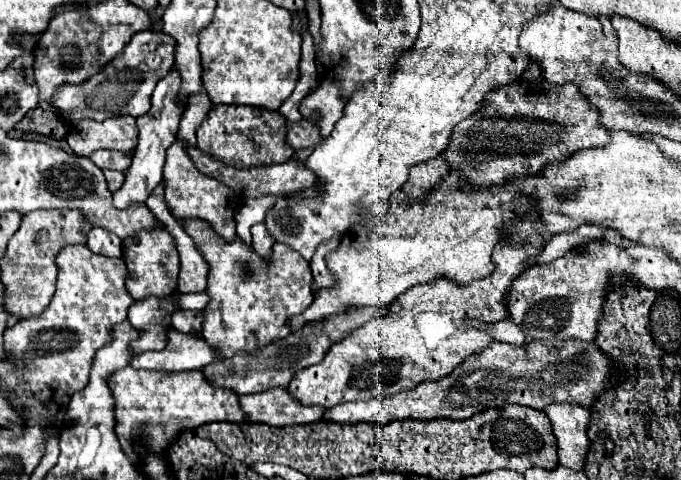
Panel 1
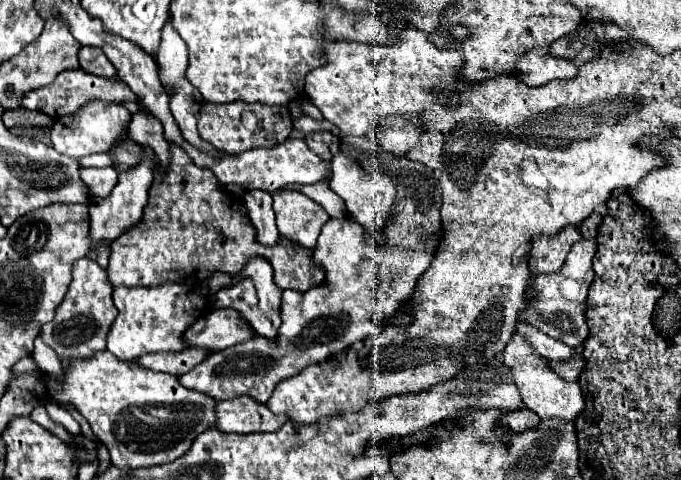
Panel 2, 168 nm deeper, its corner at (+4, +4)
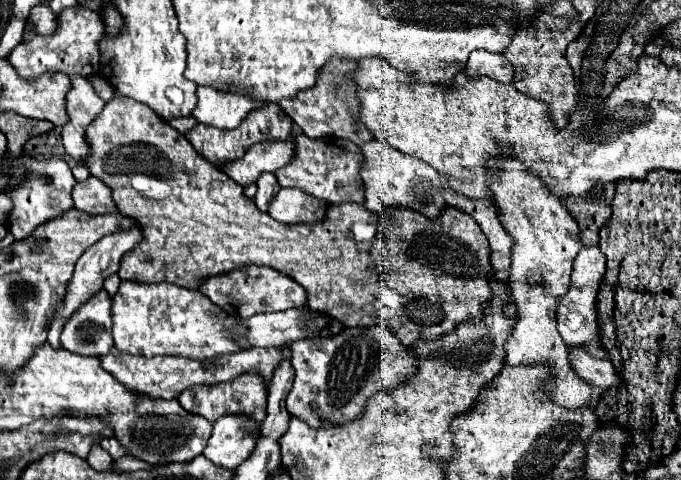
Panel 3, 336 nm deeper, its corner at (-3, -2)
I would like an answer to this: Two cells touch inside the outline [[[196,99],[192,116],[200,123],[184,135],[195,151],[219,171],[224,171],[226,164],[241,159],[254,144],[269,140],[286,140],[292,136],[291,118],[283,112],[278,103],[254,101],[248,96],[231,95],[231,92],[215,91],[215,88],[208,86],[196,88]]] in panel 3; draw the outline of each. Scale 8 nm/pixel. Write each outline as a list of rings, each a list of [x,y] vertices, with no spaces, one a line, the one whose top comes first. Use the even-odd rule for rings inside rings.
[[[198,86],[196,88],[196,107],[192,116],[201,124],[220,129],[239,127],[247,113],[264,106],[264,101],[254,101],[243,95],[215,91],[215,88]]]
[[[265,102],[264,106],[248,112],[247,117],[237,128],[220,129],[199,123],[184,135],[200,156],[203,156],[213,167],[217,167],[219,171],[224,171],[226,164],[241,159],[254,144],[269,140],[286,140],[287,137],[292,136],[291,125],[291,118],[287,116],[286,112],[283,112],[278,103]]]

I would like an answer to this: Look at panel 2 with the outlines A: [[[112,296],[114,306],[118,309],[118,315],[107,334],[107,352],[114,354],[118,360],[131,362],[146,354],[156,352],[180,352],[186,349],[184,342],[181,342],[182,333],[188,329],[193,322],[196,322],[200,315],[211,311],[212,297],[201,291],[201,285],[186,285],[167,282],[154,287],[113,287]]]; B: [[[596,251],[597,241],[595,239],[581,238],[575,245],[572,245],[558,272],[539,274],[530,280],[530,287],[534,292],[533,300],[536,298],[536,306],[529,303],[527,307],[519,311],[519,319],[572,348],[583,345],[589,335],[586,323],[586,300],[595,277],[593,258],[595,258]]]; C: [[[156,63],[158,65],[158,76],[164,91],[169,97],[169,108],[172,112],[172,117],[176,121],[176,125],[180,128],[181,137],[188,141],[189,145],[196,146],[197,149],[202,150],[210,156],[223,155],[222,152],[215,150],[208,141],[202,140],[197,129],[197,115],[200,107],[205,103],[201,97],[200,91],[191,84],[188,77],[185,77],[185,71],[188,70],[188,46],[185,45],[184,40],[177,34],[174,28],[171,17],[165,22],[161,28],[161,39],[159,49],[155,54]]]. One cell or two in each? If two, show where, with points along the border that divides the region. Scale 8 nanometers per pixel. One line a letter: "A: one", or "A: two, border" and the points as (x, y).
A: one
B: one
C: one

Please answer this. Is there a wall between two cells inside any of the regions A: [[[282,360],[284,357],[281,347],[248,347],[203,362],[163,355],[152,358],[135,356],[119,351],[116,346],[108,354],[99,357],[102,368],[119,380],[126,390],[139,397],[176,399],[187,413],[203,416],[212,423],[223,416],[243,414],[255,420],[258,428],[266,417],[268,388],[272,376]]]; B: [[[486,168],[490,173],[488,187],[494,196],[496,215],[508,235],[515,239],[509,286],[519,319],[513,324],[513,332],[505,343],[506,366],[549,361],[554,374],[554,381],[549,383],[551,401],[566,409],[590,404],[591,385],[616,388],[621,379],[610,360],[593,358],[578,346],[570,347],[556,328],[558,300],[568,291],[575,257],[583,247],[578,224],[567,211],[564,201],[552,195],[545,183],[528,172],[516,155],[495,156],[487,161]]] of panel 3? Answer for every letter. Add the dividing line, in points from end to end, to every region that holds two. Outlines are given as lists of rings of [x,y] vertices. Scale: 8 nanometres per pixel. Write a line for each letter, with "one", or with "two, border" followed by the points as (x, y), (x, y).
A: two, border (267, 389), (256, 374), (248, 372), (229, 381), (188, 387), (176, 399)
B: two, border (569, 346), (568, 358), (570, 366), (580, 378), (590, 385)

